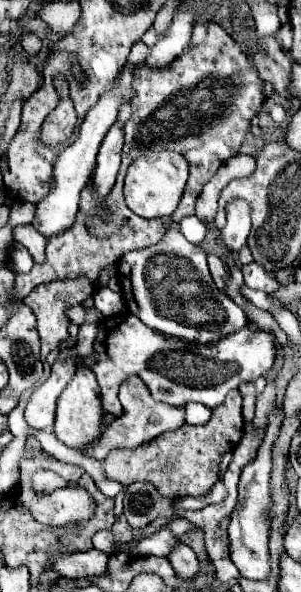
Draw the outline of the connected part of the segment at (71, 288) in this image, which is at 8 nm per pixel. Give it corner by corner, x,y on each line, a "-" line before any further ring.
58,279
52,283
44,283
38,285
30,295
24,297
24,303
34,311
36,319
38,319
38,334
41,342
41,358
44,366
44,377
49,377
51,366
46,362
46,357
50,351
58,349
60,343
64,339
68,339
68,325
70,319
66,317
66,309
72,307
70,301
86,301
90,295
94,295
94,287
90,283
86,283
86,279

